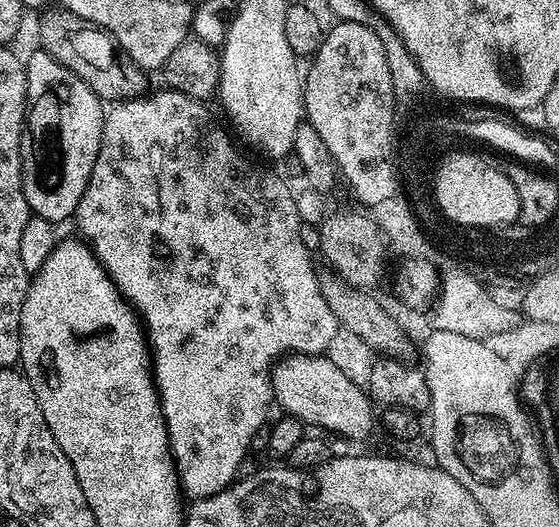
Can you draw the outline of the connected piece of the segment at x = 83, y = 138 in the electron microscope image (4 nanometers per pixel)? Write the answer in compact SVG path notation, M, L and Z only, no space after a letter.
M35 48L31 55L26 55L27 68L27 117L23 132L23 187L25 200L32 215L44 218L56 224L70 219L77 204L89 184L93 164L97 160L99 141L103 135L105 106L101 99L78 78L65 64L61 64L42 48Z

